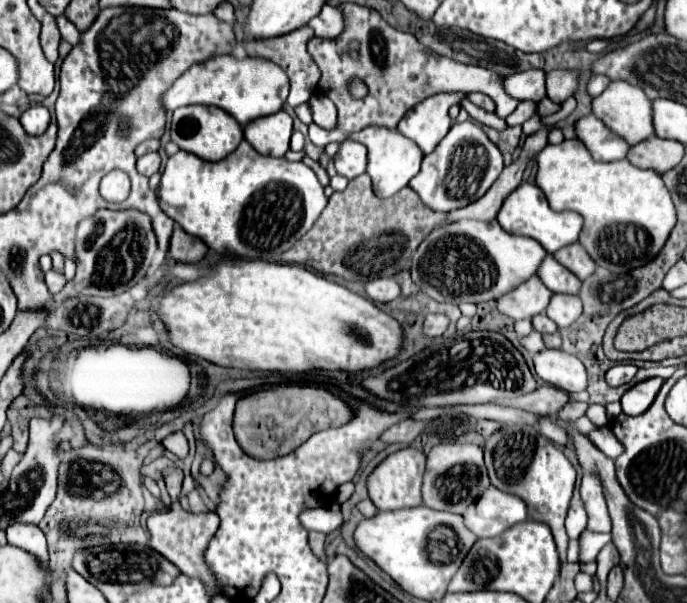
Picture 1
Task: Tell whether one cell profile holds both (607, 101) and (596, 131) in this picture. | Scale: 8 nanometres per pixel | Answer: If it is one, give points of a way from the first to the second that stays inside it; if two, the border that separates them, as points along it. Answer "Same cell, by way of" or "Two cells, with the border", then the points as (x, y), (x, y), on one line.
Two cells, with the border (591, 113), (630, 146)

